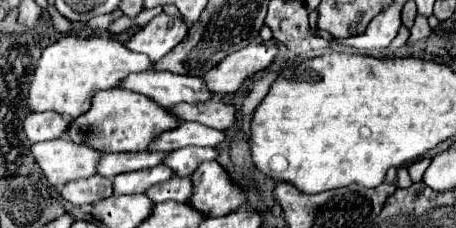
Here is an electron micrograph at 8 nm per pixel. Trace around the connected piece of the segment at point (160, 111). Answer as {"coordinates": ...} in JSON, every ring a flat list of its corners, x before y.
{"coordinates":[[116,87,108,91,98,91,90,103,90,111,70,121,66,137,78,145,90,145,100,153,144,151,156,135,160,135,162,131,170,131,176,125,178,119,170,115,164,107,156,105,152,99]]}

